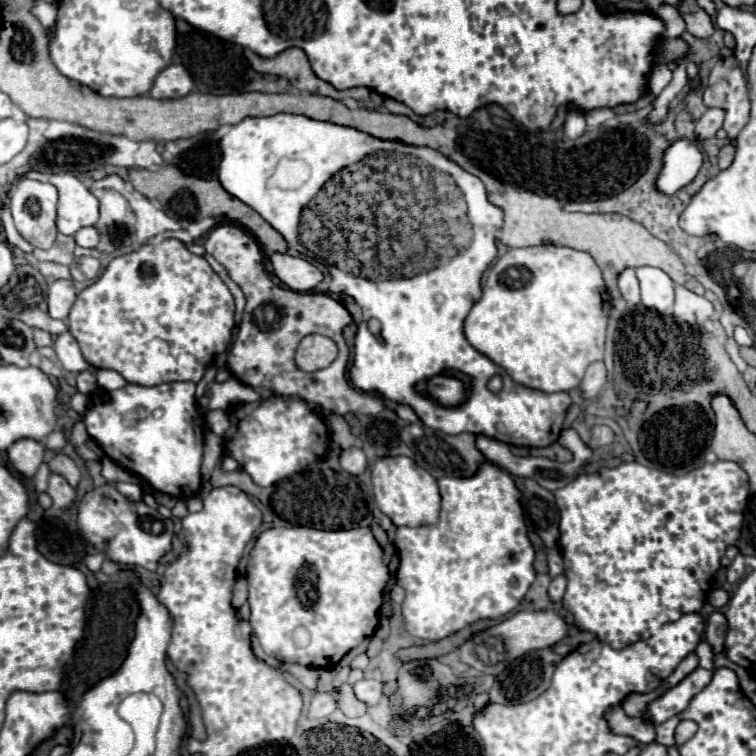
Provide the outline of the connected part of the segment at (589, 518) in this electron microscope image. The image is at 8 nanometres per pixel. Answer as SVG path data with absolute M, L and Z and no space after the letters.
M717 460L711 464L705 464L701 468L695 468L683 476L667 474L655 468L647 468L639 462L629 462L621 464L617 468L603 468L595 474L581 474L577 480L567 484L561 490L555 490L555 502L559 506L559 548L563 552L563 562L565 562L565 576L567 576L567 592L563 596L563 606L575 616L575 626L581 630L595 632L599 640L609 642L613 648L623 648L627 644L633 644L637 640L647 640L655 630L659 630L667 622L679 620L683 614L689 612L699 612L705 604L705 598L709 594L709 582L713 574L719 570L719 560L727 552L729 546L733 546L739 538L741 522L743 522L743 510L747 504L749 496L749 484L747 484L747 474L745 470L735 464L735 462L725 462Z

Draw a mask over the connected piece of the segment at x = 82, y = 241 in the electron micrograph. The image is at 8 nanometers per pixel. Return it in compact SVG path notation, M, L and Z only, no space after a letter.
M83 228L83 230L79 230L77 234L75 234L75 242L77 242L77 246L81 246L81 248L97 248L97 244L99 244L99 234L97 234L97 230L95 228Z

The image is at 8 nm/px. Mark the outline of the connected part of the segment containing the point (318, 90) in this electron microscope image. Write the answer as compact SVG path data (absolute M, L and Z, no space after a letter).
M287 48L281 54L277 54L275 58L261 58L255 52L245 50L245 58L255 72L285 78L285 80L289 80L291 86L295 86L301 92L313 92L313 94L335 98L335 100L343 100L343 98L367 100L367 96L369 96L367 88L349 88L349 90L339 92L331 84L319 80L313 74L309 60L301 48Z

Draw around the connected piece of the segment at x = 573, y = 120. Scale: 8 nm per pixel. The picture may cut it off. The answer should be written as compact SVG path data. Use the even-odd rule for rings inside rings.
M569 112L567 114L567 120L563 124L563 132L573 140L573 138L579 138L583 132L585 132L585 118L583 114L579 112Z

